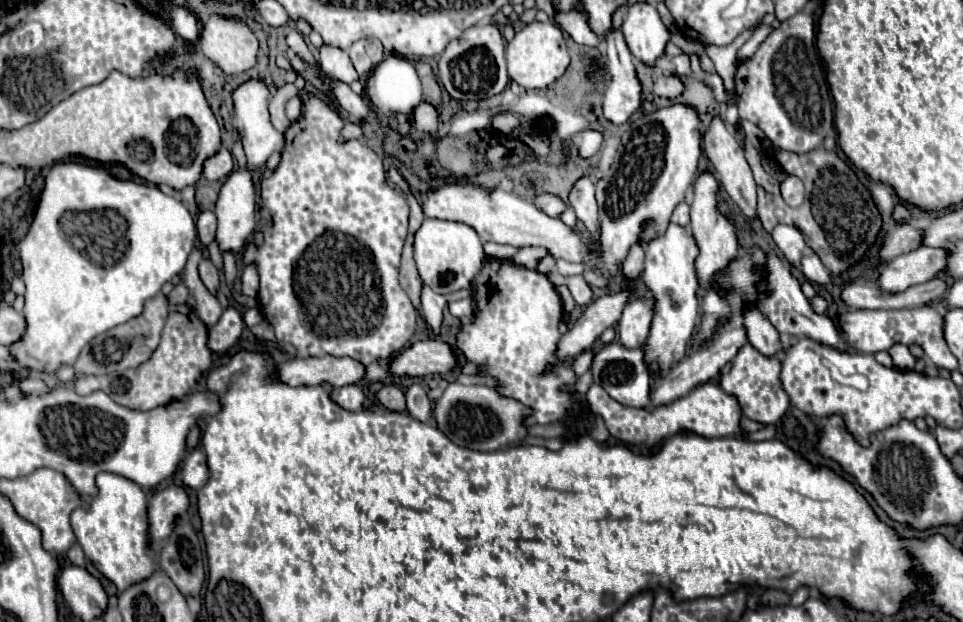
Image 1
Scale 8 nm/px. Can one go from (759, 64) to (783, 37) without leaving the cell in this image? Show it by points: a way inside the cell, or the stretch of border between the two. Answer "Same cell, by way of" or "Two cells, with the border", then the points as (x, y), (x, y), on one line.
Same cell, by way of (772, 50)

